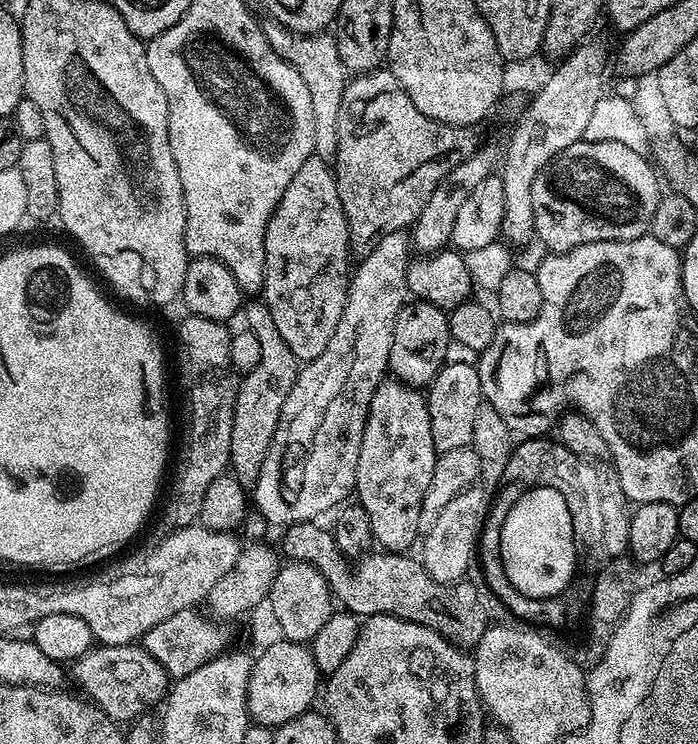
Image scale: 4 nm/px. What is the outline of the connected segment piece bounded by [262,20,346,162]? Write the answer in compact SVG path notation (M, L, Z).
M273 20L265 21L262 27L266 38L270 42L271 48L275 50L283 60L290 62L290 66L294 66L294 70L298 70L298 74L302 76L302 82L306 82L306 90L310 90L310 110L314 118L313 153L323 160L329 162L335 161L336 151L338 150L338 118L342 110L342 94L344 93L346 83L346 69L342 58L338 54L335 35L313 34L310 36L302 36L299 32L291 32L289 28L284 28Z

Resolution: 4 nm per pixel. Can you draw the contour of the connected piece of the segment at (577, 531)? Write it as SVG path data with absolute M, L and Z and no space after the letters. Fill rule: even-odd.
M529 437L519 441L513 452L505 461L507 474L514 482L537 487L548 487L558 490L566 499L567 509L570 510L572 533L574 534L574 546L577 563L584 571L593 573L602 560L603 519L597 515L594 509L595 489L587 482L582 482L582 474L578 470L579 460L576 455L570 453L558 440L550 440L551 437Z

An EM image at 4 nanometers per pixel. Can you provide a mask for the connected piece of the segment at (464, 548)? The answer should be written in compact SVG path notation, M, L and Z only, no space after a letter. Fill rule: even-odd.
M473 486L462 490L434 518L434 526L430 526L423 533L424 556L422 563L428 572L428 579L438 584L455 585L465 579L468 567L474 563L480 542L480 530L488 518L490 495L481 486Z

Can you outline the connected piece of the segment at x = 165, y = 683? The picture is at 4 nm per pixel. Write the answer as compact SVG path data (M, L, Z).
M97 645L73 661L71 665L75 680L96 706L119 724L140 715L145 708L165 699L170 688L170 677L161 663L141 645Z

